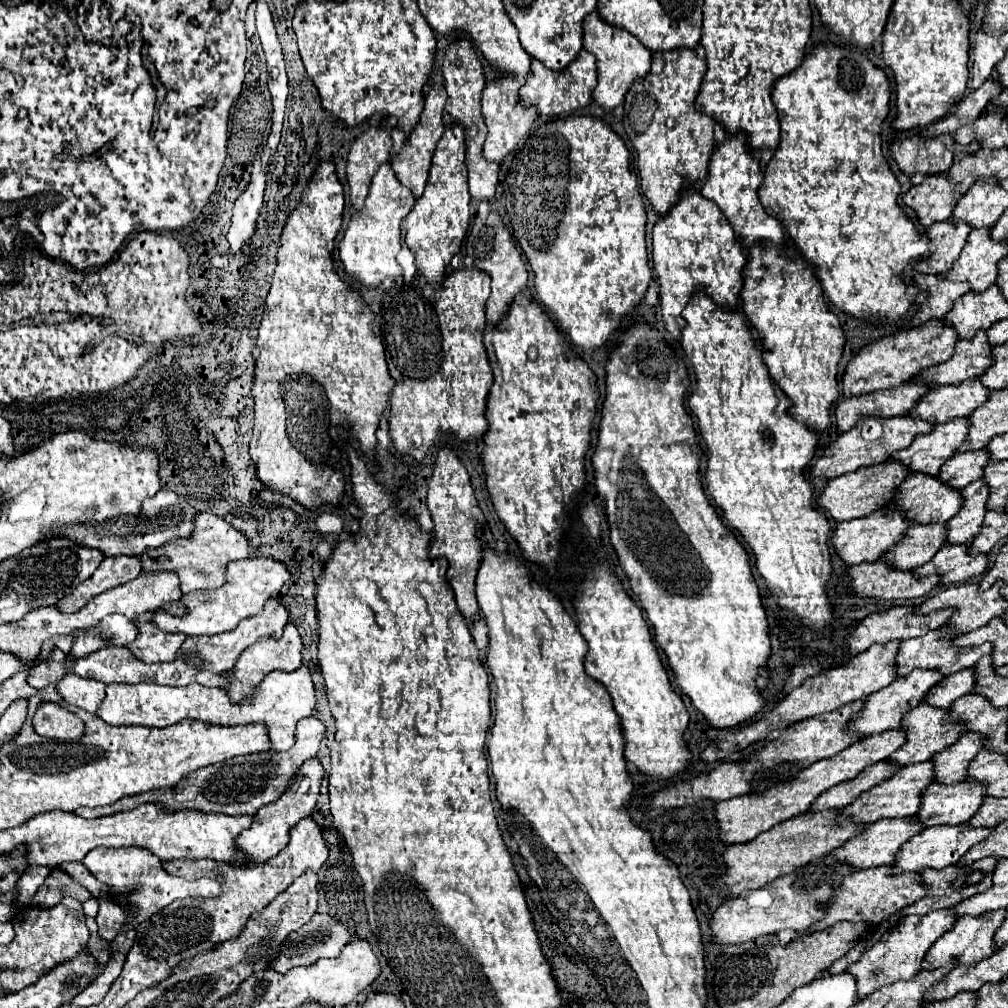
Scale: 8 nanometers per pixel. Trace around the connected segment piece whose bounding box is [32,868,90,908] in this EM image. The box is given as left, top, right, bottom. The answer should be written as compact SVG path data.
M52 868L46 882L36 892L32 904L40 906L40 908L48 908L48 906L52 908L64 896L72 896L72 898L76 898L80 902L86 902L90 898L90 892L86 888L82 888L78 882L74 882L62 868Z

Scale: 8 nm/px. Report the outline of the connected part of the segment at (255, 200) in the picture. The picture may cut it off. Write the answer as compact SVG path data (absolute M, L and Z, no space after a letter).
M260 166L256 168L258 170L252 172L248 188L242 192L242 196L232 206L230 230L226 234L232 252L240 252L242 246L252 238L254 228L256 228L258 210L262 206L262 196L264 196L264 186L266 186L266 176L262 174Z

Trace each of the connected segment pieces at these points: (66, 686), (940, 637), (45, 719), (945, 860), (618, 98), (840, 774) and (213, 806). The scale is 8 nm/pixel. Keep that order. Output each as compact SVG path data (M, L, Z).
M75 673L66 676L66 682L58 682L58 690L64 696L66 704L74 704L88 712L96 712L104 700L106 684L98 680L86 680Z
M932 630L926 636L900 642L900 648L896 654L896 674L898 674L898 678L902 678L902 676L910 674L914 668L922 668L922 670L938 670L944 676L950 676L964 668L972 668L982 656L986 656L990 652L992 652L992 644L982 644L978 648L954 648L952 636L944 636L942 632Z
M42 702L38 706L32 718L32 726L40 736L53 740L74 741L84 736L82 720L70 710L52 702Z
M966 824L926 828L918 836L912 836L910 842L906 842L902 846L902 852L898 852L898 856L894 856L894 864L890 866L890 870L894 874L906 874L906 872L920 872L924 868L940 870L940 868L946 868L950 864L956 864L974 844L986 840L990 830L992 828L968 828Z
M592 12L592 16L586 16L586 20L582 22L582 28L584 28L584 48L596 56L596 66L598 66L598 86L594 88L592 96L602 108L612 110L618 104L622 104L630 84L636 78L646 76L646 72L650 70L652 54L640 40L636 40L634 34L606 24L598 16L598 12Z
M888 730L882 734L874 734L866 740L854 742L852 746L848 746L846 750L842 750L840 754L836 754L832 758L818 760L816 764L804 768L802 772L798 772L792 780L788 780L784 784L776 784L776 786L770 786L770 788L766 788L762 792L754 792L754 794L736 796L726 802L718 802L714 806L714 818L720 828L718 840L722 840L724 844L746 844L746 842L754 840L760 832L766 832L784 820L804 814L810 808L810 804L816 800L816 796L820 796L824 790L840 784L840 782L856 778L864 768L868 768L868 766L884 760L892 752L896 752L904 742L906 742L906 738L904 738L902 730Z
M308 716L298 722L298 740L286 752L258 752L258 754L250 754L250 756L236 756L234 760L228 760L222 764L212 764L212 766L190 772L190 776L186 776L186 780L180 780L174 788L160 788L160 790L142 792L138 796L126 796L126 798L118 800L116 804L104 806L104 808L78 808L76 814L82 818L100 818L100 816L110 816L116 812L132 810L140 804L160 802L170 812L194 808L194 810L202 810L202 812L254 816L254 812L258 812L258 808L262 808L282 796L282 792L298 776L300 766L306 760L316 756L324 736L326 736L326 726L318 718Z

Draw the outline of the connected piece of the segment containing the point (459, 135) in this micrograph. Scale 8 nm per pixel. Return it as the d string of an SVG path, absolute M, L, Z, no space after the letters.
M450 124L436 144L434 160L428 172L428 182L424 194L416 200L414 208L406 218L406 244L416 252L416 266L420 274L426 276L430 284L440 284L450 258L460 250L470 224L470 204L472 196L468 192L468 172L466 172L466 144L464 128L460 124Z

